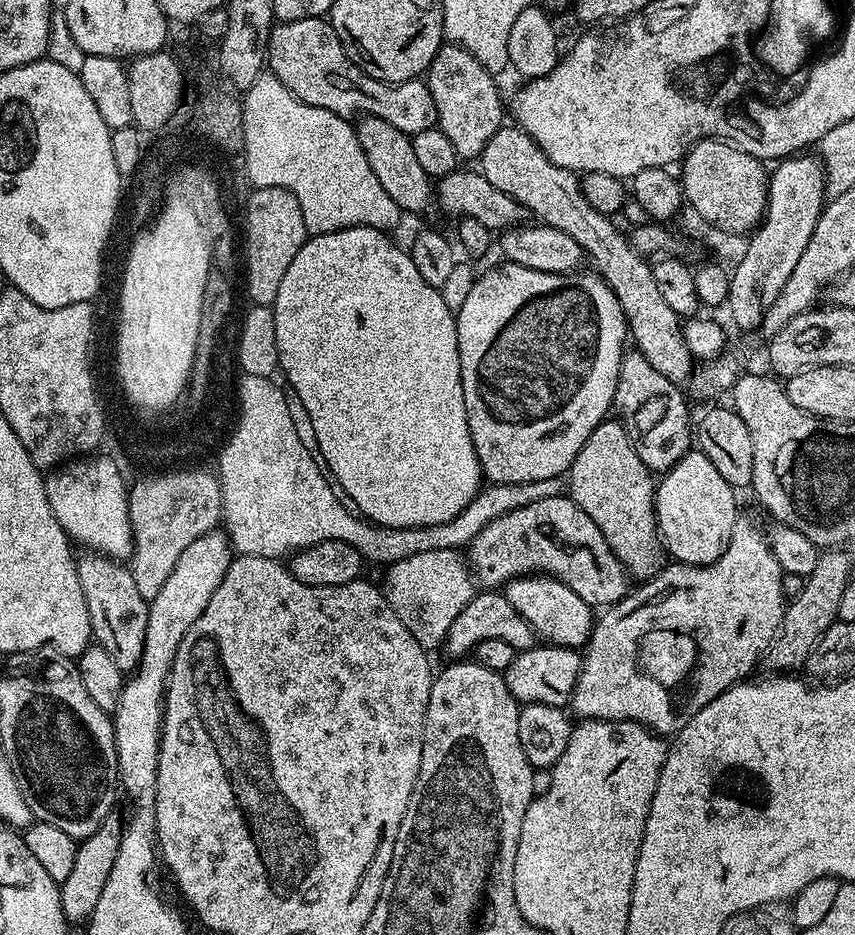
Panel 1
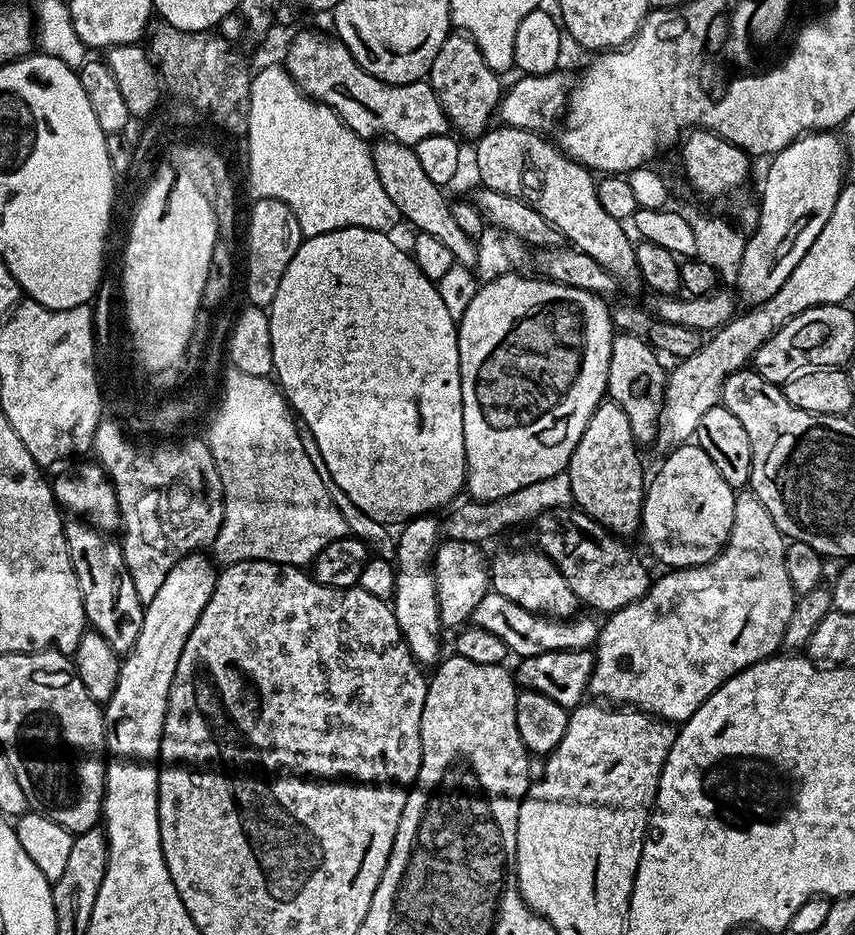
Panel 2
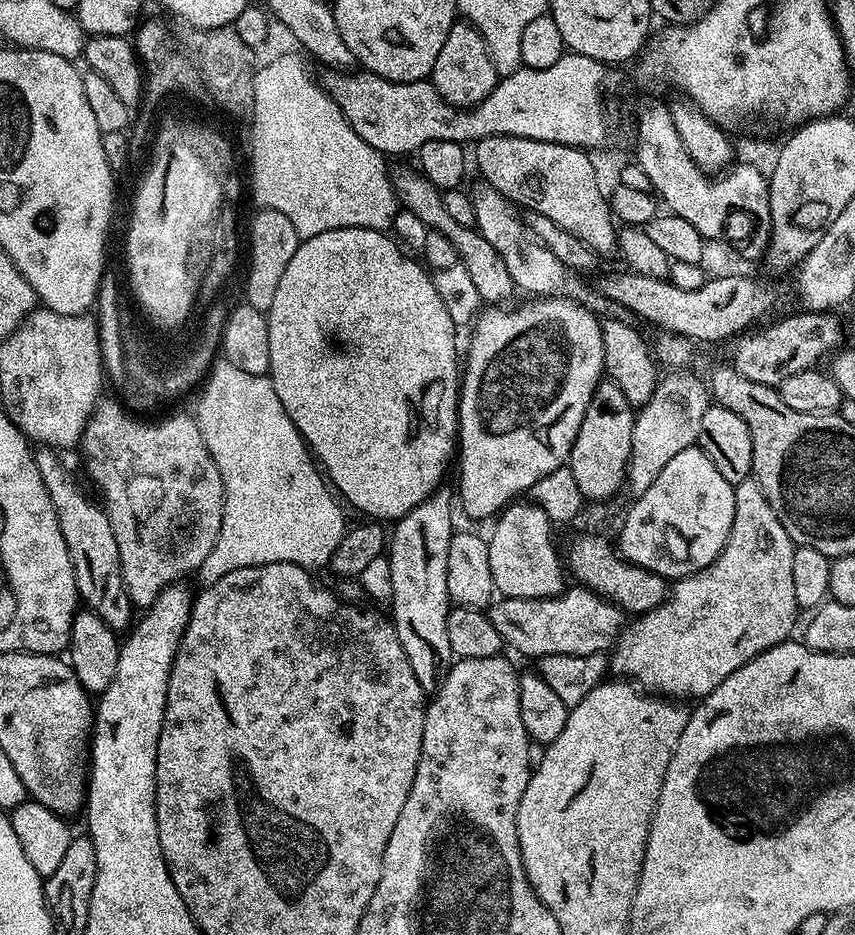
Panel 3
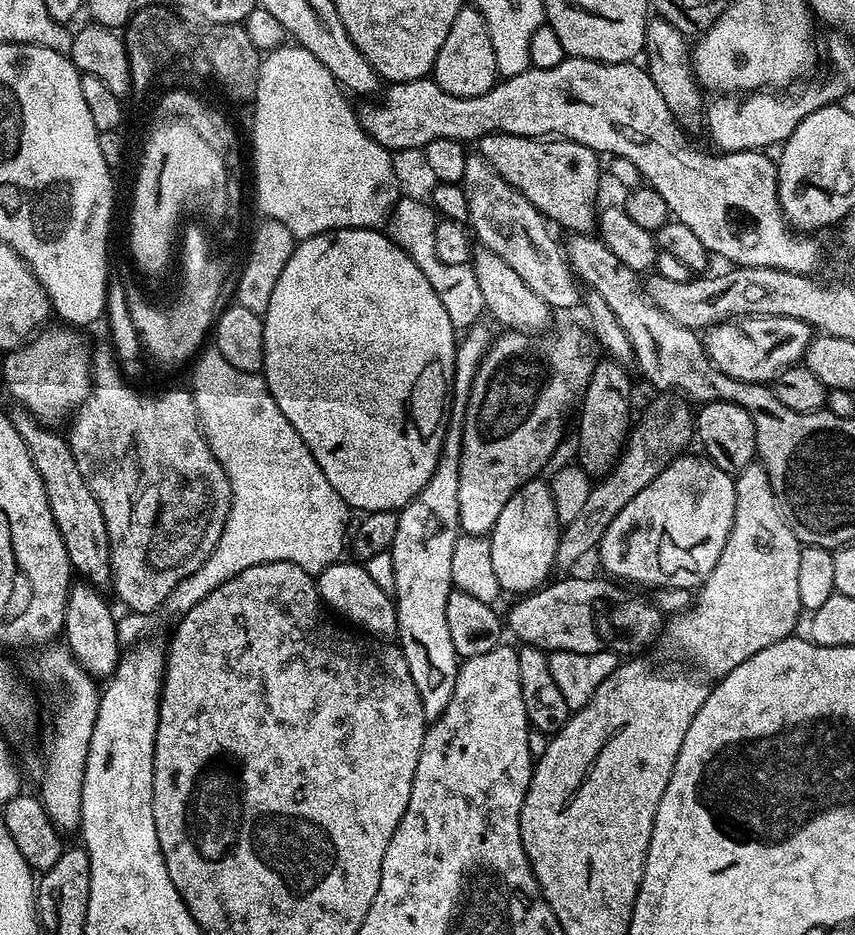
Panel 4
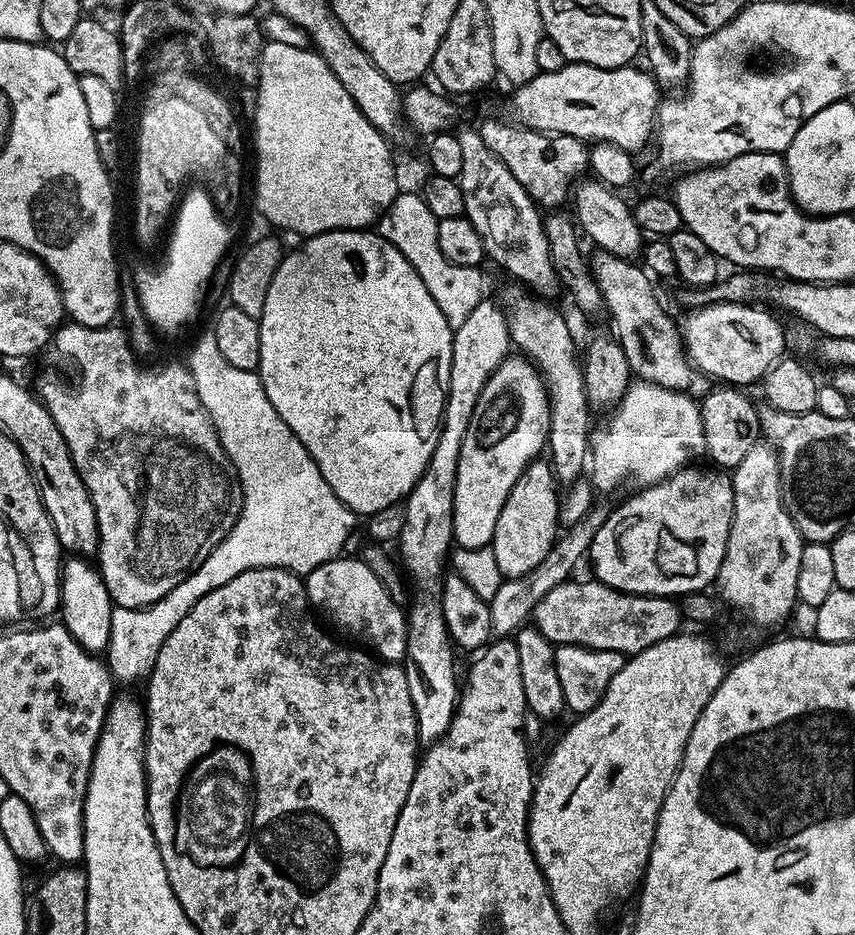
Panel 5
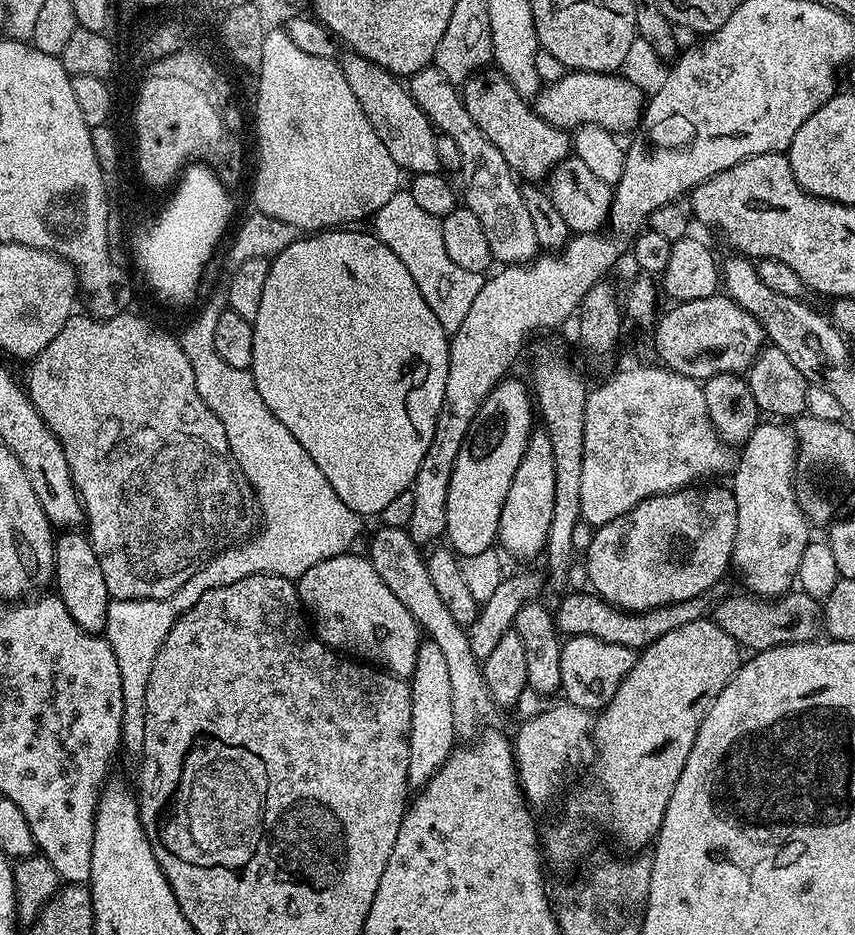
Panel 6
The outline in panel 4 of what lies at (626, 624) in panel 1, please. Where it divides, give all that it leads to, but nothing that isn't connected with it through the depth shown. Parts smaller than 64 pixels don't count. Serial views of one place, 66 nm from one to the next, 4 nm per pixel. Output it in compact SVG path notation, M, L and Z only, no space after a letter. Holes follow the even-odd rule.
M759 462L747 464L735 477L735 482L734 526L730 526L730 538L726 538L722 558L718 558L714 570L710 570L695 593L692 607L685 612L669 615L662 628L665 646L674 655L685 656L688 659L685 661L712 678L730 674L734 666L742 666L742 662L758 654L758 650L766 650L766 646L774 646L774 642L787 640L797 631L796 623L802 617L798 598L798 558L802 545L780 513L764 465Z

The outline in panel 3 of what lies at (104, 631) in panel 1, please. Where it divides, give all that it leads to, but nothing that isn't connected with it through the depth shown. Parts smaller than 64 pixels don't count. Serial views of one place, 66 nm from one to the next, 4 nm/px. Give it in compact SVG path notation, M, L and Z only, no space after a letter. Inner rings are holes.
M40 446L35 449L34 455L38 474L42 474L42 482L46 486L46 494L50 494L54 514L58 514L58 530L62 530L62 538L66 538L66 550L74 566L79 599L88 603L85 605L96 612L102 622L106 622L110 631L127 633L134 620L134 605L124 585L118 558L118 542L114 542L114 530L110 526L107 512L80 489L71 470L60 461L59 451Z

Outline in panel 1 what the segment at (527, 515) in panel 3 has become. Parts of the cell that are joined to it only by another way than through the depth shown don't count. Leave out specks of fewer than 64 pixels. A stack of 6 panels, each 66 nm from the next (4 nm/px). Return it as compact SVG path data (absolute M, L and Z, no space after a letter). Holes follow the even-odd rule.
M533 574L531 576L520 576L517 580L503 585L504 597L526 618L526 622L532 628L533 633L541 641L556 645L557 648L583 649L589 638L592 637L592 626L594 623L593 605L582 602L570 586L566 586L553 576Z

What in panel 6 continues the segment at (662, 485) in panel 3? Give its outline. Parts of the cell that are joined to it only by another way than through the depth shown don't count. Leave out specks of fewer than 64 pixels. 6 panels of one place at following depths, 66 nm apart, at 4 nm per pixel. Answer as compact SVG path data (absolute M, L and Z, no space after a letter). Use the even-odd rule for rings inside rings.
M689 486L679 488L676 492L667 492L661 496L651 496L649 500L644 500L638 506L631 508L624 516L614 518L610 522L599 525L592 536L592 541L588 544L588 580L591 591L597 596L613 604L616 608L622 608L626 612L645 612L661 608L667 604L677 604L686 602L695 596L703 596L711 593L712 589L721 583L720 579L724 576L724 571L729 571L732 563L732 551L736 541L736 531L738 530L738 506L732 493L731 487L708 488L712 486Z

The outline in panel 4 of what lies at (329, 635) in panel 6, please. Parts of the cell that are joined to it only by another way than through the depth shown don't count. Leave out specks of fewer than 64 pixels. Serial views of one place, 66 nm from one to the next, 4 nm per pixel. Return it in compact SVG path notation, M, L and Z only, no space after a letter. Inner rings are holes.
M337 562L326 566L315 577L316 588L320 592L321 601L329 609L332 608L340 616L345 616L352 624L361 628L361 633L372 638L392 638L396 634L396 605L389 589L384 588L367 572L365 565L360 562L344 564Z

